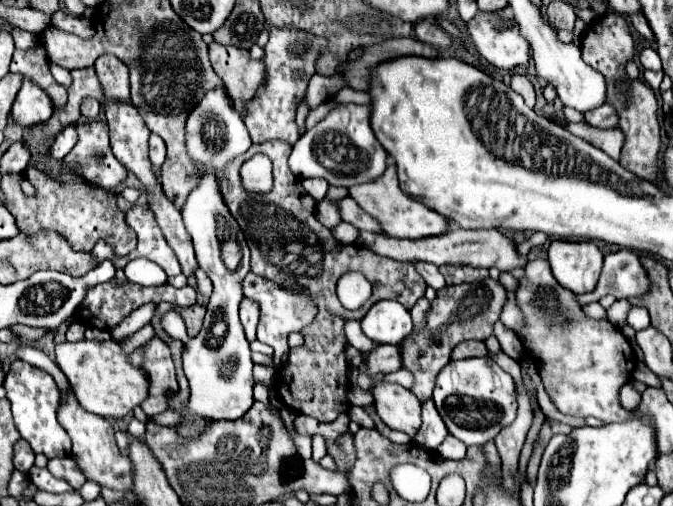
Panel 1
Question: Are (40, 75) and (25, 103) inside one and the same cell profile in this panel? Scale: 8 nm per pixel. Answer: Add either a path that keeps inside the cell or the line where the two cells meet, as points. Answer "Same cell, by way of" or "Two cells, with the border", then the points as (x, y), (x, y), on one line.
Two cells, with the border (24, 78), (40, 86), (47, 93), (49, 99), (53, 102), (54, 109)

